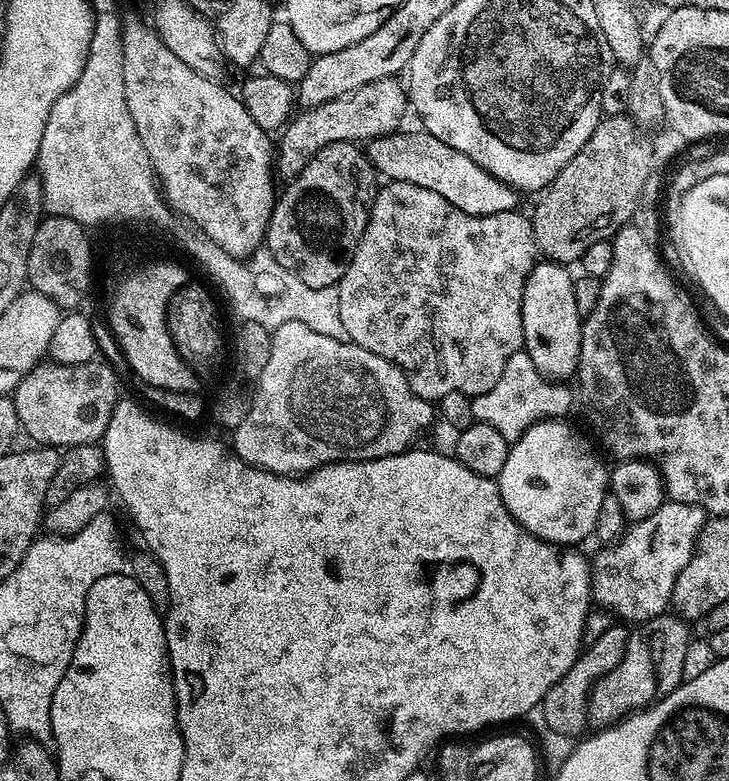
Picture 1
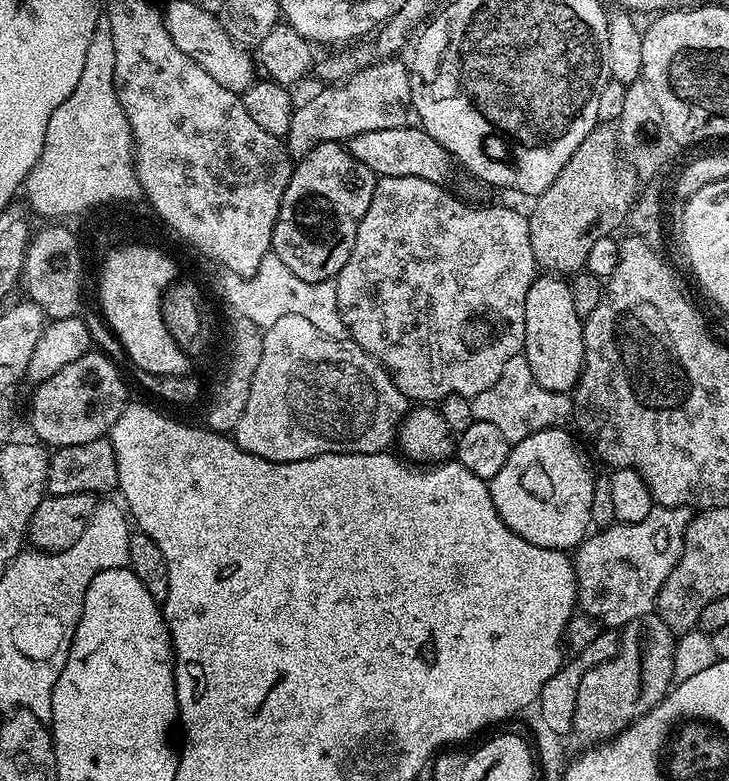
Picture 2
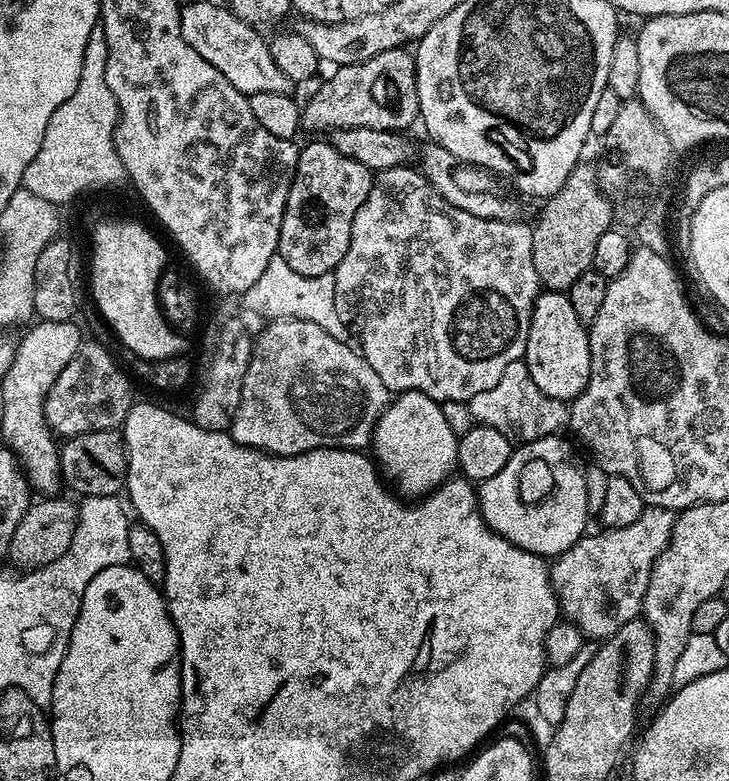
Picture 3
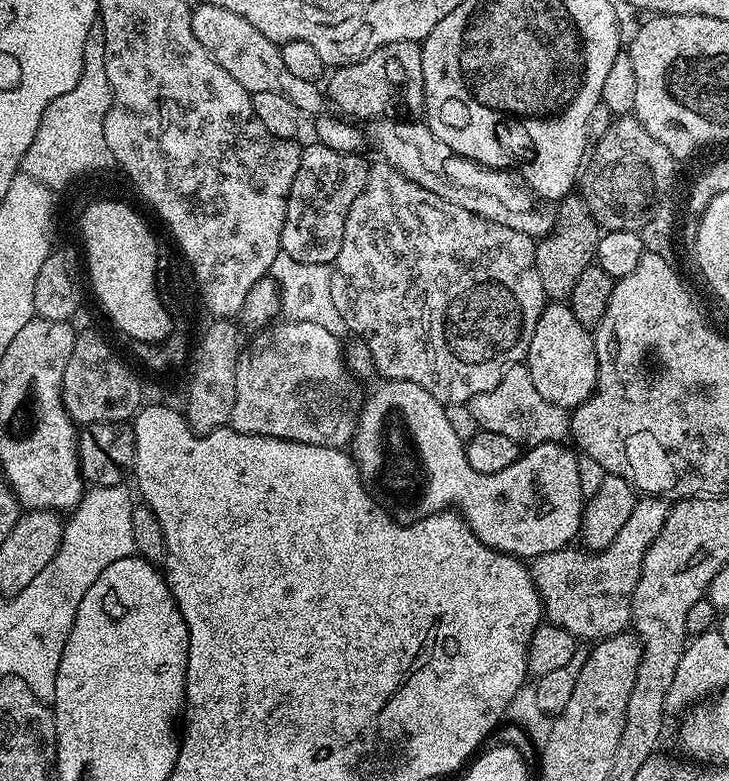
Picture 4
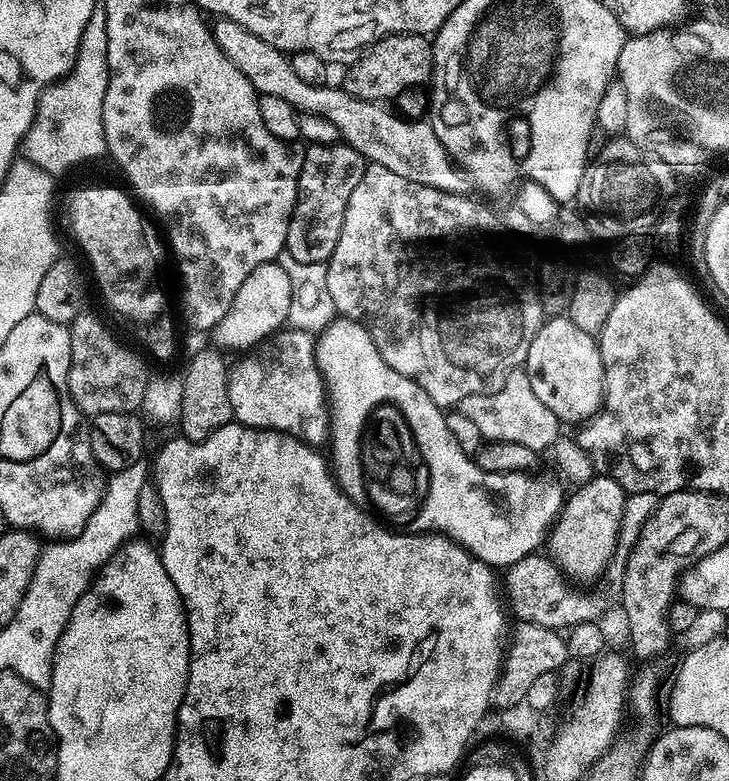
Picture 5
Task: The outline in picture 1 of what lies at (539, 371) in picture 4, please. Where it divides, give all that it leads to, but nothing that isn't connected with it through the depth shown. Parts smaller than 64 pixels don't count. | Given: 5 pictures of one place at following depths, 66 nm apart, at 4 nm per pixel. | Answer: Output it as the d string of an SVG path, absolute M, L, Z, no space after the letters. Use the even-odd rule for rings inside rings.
M537 262L530 270L530 274L526 278L526 286L522 290L522 330L524 331L524 347L523 351L530 354L530 362L534 362L534 366L538 366L538 370L543 376L549 380L557 382L567 381L567 376L575 377L580 366L580 347L582 346L582 318L578 314L578 306L574 303L574 276L565 265L555 262Z

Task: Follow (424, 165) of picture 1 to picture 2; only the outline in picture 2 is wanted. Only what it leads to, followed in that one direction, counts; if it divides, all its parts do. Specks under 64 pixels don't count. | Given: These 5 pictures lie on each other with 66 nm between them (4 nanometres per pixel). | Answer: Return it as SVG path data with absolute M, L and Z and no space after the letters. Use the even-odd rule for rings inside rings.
M405 126L394 130L366 130L366 134L354 134L346 141L346 147L362 166L370 166L377 178L393 176L394 178L426 178L426 182L444 184L447 176L454 169L454 161L448 151L430 134L419 126Z

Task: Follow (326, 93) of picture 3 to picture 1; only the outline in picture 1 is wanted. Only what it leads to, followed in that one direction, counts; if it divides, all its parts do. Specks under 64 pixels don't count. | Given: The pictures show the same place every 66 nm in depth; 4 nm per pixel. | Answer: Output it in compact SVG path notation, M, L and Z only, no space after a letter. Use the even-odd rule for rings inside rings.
M382 78L378 82L358 86L358 90L342 94L342 98L297 111L279 133L278 151L274 156L275 171L279 175L281 172L284 178L291 178L302 171L318 150L334 142L367 142L377 136L390 136L403 125L400 123L404 120L404 111L407 113L409 108L405 85L396 78Z

